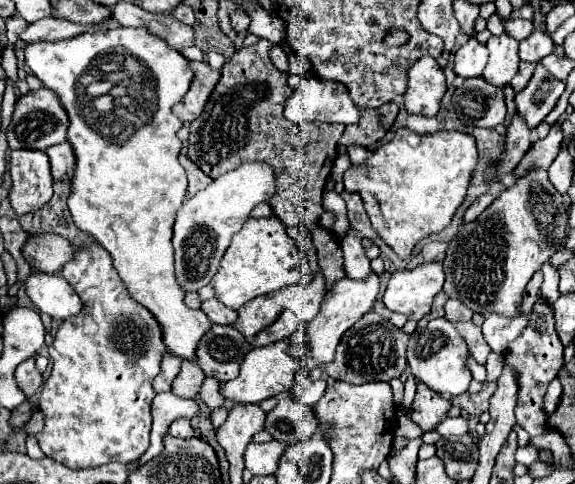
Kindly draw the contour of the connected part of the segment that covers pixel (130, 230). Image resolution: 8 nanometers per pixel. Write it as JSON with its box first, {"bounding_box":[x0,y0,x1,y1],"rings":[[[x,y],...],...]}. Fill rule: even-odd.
{"bounding_box":[25,26,213,360],"rings":[[[119,26],[109,32],[85,32],[71,40],[59,42],[33,42],[25,48],[25,62],[31,72],[57,96],[67,108],[71,126],[69,126],[69,142],[77,156],[77,168],[71,182],[69,196],[69,212],[79,230],[93,236],[93,240],[103,246],[117,268],[121,280],[129,296],[147,308],[163,332],[163,342],[167,350],[183,360],[197,360],[197,344],[209,332],[213,322],[203,310],[191,310],[185,306],[185,294],[173,276],[173,220],[177,210],[183,204],[187,190],[187,176],[177,156],[181,152],[181,140],[177,138],[177,130],[181,128],[181,120],[173,116],[173,106],[187,94],[193,72],[189,62],[169,44],[147,32],[145,28],[125,28]],[[109,80],[113,84],[123,84],[125,94],[111,102],[111,110],[101,116],[87,116],[95,108],[91,108],[91,100],[83,96],[83,84]]]}

